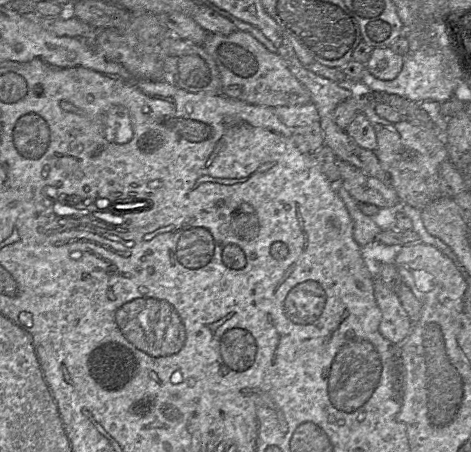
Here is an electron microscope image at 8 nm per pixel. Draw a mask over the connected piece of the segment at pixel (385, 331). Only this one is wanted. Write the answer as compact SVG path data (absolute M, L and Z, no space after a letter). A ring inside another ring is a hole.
M377 276L374 296L381 310L380 334L395 345L401 345L412 329L412 321L402 306L398 294L388 288Z

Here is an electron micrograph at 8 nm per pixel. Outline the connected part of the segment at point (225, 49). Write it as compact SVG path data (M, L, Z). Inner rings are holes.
M241 30L228 35L208 33L202 46L217 66L222 95L265 107L311 103L310 92L292 74L284 60L266 49L250 33Z

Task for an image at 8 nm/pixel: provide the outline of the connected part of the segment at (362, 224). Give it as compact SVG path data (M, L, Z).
M336 184L337 194L344 202L353 221L353 237L360 247L373 242L376 236L381 232L374 220L363 214L359 208L359 203L350 195L350 193L341 184Z

